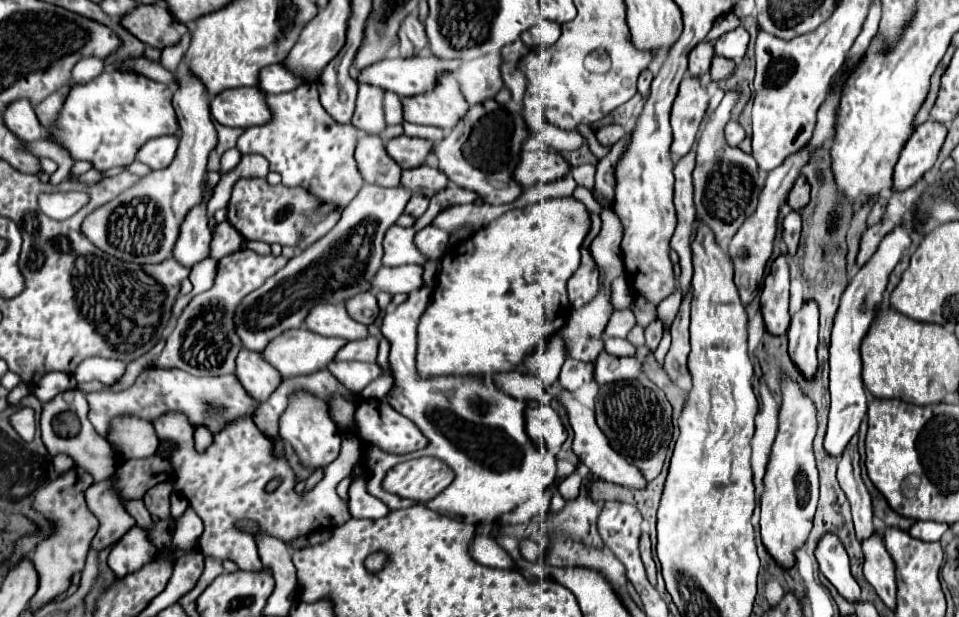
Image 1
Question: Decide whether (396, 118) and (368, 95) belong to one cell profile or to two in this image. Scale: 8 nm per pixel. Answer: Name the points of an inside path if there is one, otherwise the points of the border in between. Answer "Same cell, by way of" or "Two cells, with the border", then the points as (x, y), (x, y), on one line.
Two cells, with the border (386, 93), (384, 95), (383, 100), (384, 117), (386, 125)

